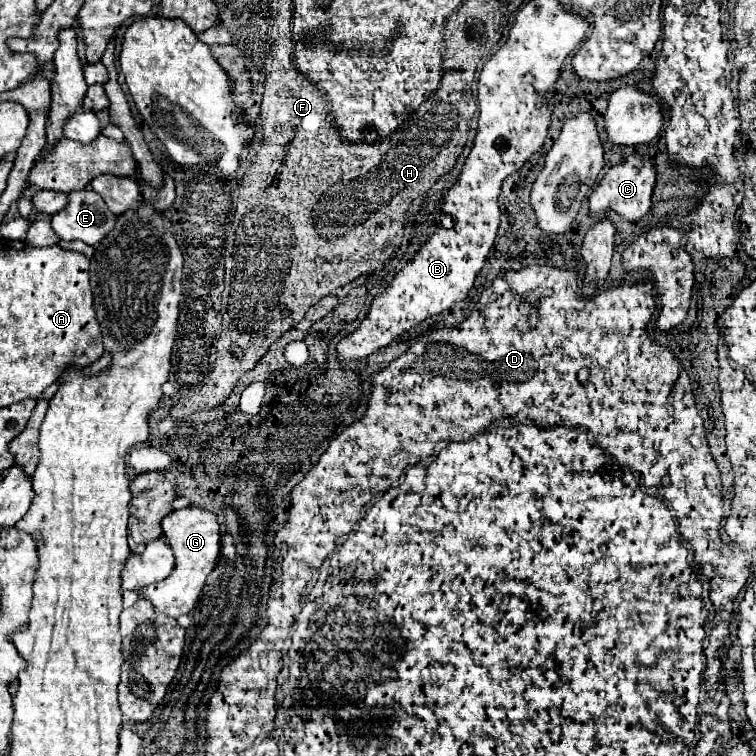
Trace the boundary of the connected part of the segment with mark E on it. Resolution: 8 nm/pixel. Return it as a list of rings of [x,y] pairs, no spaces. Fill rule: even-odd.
[[[93,189],[73,191],[67,199],[65,211],[51,215],[51,227],[59,239],[79,239],[87,245],[97,245],[115,227],[115,215]]]

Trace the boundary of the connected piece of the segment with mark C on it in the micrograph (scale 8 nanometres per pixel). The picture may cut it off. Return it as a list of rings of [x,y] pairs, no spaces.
[[[639,155],[627,157],[623,163],[611,167],[601,183],[595,187],[593,195],[589,197],[589,213],[591,215],[603,215],[607,211],[615,211],[619,217],[627,221],[639,221],[651,207],[651,193],[655,185],[655,169],[649,159],[643,159]]]

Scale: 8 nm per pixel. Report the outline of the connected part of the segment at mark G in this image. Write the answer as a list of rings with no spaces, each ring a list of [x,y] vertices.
[[[179,509],[171,511],[161,521],[163,535],[173,549],[175,555],[175,567],[171,575],[159,583],[153,583],[149,587],[141,587],[139,599],[145,599],[153,605],[155,611],[161,611],[173,619],[179,615],[185,615],[191,611],[191,607],[197,603],[201,589],[205,585],[205,579],[213,571],[217,557],[219,557],[219,523],[217,517],[203,509]]]

